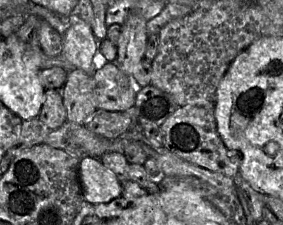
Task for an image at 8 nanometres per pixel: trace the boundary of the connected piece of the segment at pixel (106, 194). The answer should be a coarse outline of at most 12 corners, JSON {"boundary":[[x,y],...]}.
{"boundary":[[81,157],[84,200],[108,203],[121,182],[96,157]]}

